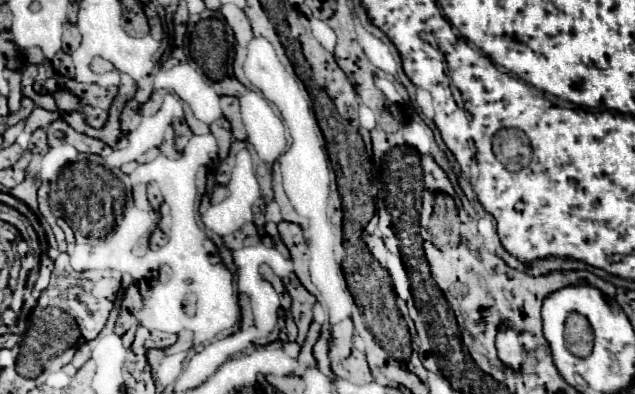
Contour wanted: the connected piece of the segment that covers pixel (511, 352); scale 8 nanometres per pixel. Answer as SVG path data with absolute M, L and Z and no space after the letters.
M504 324L504 328L500 328L500 332L496 336L496 348L498 348L500 360L508 368L512 368L512 370L522 368L522 362L524 362L522 342L518 338L518 332L512 332L512 328L508 324Z

